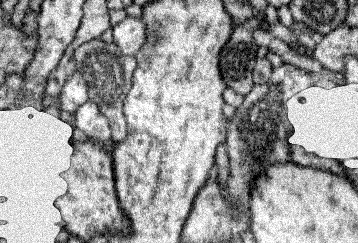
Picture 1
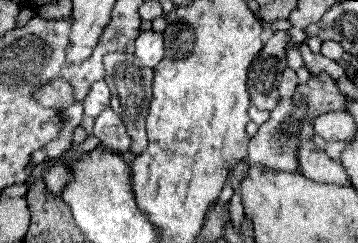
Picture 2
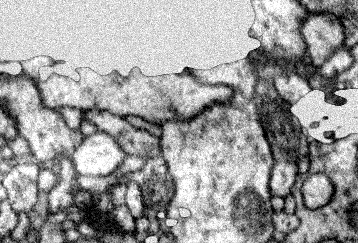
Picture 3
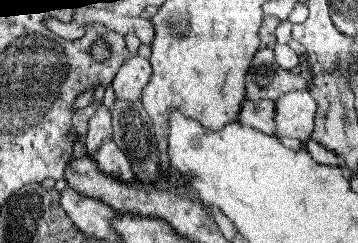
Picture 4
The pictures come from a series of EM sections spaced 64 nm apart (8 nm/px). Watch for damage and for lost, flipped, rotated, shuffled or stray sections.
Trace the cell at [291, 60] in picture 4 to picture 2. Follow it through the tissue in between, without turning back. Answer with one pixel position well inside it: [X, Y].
[288, 87]

